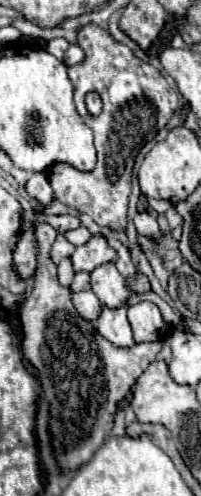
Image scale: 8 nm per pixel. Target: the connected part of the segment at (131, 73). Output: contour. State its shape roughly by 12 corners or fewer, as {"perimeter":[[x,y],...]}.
{"perimeter":[[98,25],[78,31],[68,67],[98,163],[56,163],[60,203],[124,231],[134,159],[170,121],[178,95]]}

